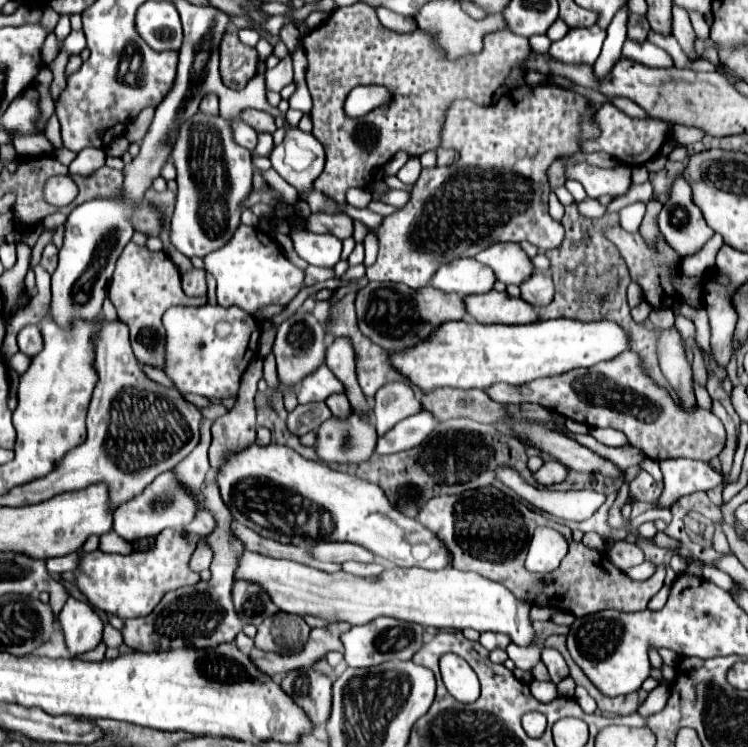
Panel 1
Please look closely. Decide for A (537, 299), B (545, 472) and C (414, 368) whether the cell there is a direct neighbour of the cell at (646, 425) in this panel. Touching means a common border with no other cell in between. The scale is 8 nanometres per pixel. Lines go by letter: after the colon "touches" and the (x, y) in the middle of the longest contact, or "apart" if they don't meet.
A: apart
B: apart
C: touches (557, 374)

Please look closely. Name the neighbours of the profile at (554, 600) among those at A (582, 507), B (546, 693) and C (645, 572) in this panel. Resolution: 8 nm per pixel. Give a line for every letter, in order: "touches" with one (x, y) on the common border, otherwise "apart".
A: touches (538, 510)
B: apart
C: touches (642, 579)

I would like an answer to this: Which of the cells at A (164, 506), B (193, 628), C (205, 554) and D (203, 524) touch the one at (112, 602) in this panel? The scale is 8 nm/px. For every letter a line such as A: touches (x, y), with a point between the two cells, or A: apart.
A: touches (167, 527)
B: touches (160, 601)
C: touches (190, 559)
D: touches (192, 533)

